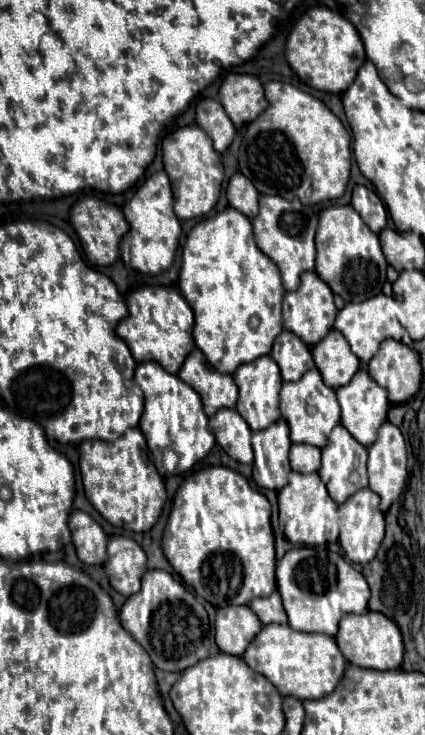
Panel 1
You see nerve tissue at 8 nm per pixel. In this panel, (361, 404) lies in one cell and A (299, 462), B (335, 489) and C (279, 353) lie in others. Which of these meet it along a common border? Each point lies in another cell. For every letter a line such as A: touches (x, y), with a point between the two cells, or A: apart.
A: apart
B: touches (352, 435)
C: apart

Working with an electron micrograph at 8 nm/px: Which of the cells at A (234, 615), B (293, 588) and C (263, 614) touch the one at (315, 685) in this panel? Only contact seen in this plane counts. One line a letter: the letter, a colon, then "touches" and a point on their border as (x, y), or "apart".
A: touches (252, 640)
B: touches (308, 632)
C: touches (274, 623)

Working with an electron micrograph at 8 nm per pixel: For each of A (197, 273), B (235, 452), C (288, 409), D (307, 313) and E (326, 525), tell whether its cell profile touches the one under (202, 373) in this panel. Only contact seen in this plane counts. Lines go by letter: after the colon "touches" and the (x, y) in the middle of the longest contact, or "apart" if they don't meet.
A: touches (210, 364)
B: touches (221, 409)
C: apart
D: apart
E: apart

